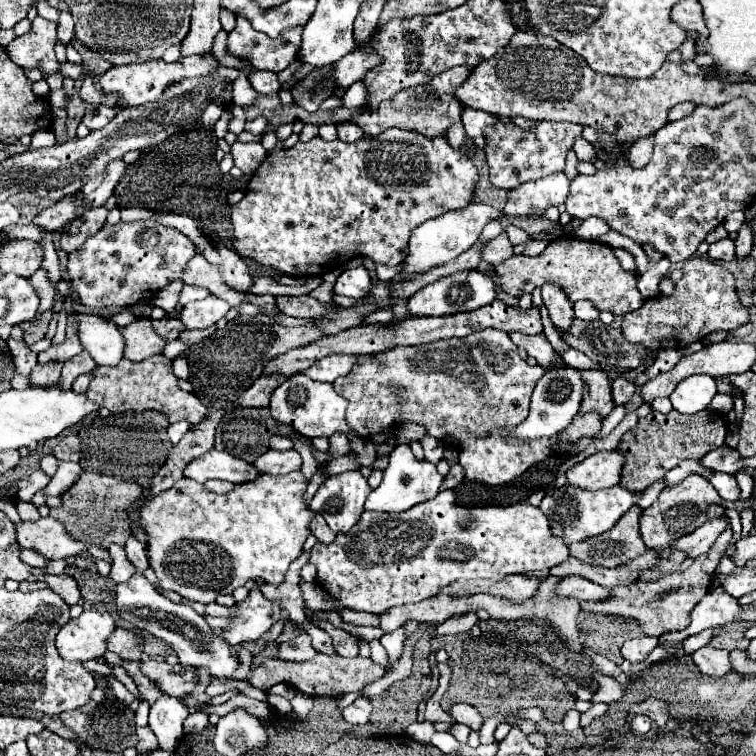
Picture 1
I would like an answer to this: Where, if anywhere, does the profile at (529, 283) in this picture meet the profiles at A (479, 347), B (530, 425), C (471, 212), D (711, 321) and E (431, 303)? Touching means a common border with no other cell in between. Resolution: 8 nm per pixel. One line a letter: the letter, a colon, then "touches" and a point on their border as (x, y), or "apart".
A: apart
B: apart
C: apart
D: touches (636, 308)
E: touches (494, 280)

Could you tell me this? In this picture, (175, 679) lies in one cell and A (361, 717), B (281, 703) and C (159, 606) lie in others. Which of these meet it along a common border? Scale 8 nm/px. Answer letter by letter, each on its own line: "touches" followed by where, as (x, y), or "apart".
A: apart
B: apart
C: touches (186, 666)

